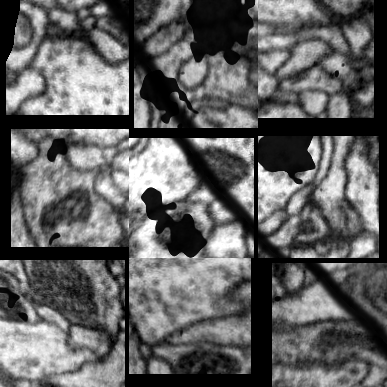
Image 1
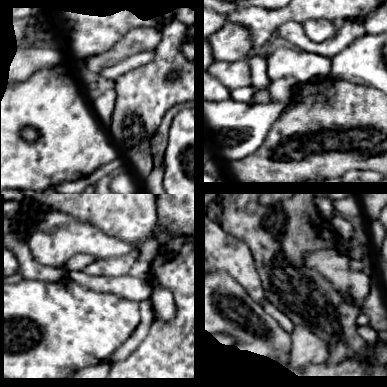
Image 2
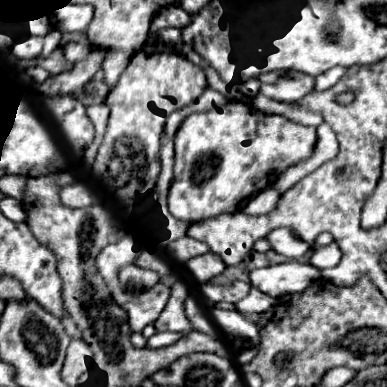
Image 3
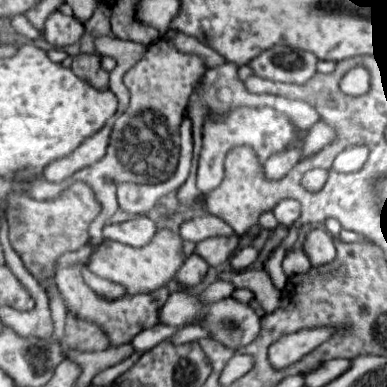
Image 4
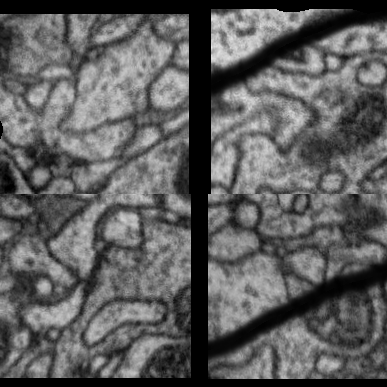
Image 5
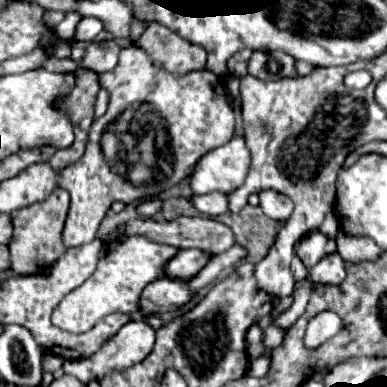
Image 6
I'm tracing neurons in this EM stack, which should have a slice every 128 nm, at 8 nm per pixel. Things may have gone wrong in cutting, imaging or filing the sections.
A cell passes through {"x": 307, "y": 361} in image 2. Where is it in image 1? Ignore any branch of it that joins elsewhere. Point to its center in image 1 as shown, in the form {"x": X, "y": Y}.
{"x": 98, "y": 342}

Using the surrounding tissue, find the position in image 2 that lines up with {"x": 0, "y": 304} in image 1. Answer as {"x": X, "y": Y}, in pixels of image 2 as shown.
{"x": 226, "y": 311}

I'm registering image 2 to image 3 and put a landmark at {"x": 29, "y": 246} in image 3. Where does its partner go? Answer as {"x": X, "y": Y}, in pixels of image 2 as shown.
{"x": 223, "y": 249}

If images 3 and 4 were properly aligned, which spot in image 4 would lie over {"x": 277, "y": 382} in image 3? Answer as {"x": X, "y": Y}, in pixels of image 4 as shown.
{"x": 284, "y": 368}

